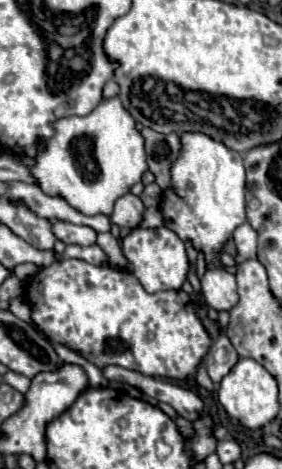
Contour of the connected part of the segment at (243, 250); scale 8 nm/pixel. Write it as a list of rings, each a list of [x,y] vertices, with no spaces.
[[[248,223],[240,225],[240,227],[234,231],[234,245],[236,245],[236,249],[238,249],[236,263],[242,263],[242,261],[246,261],[246,259],[256,257],[256,239],[258,239],[258,235],[256,235],[256,231],[254,231]]]

